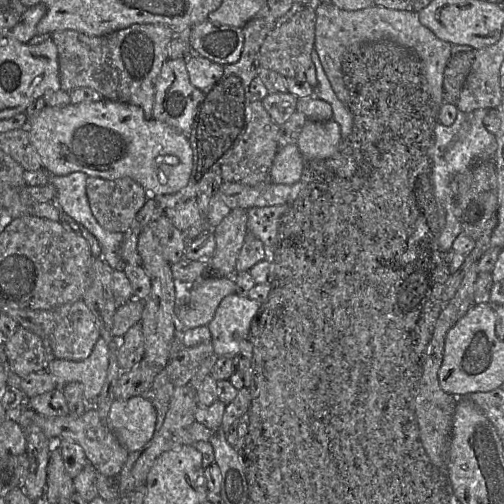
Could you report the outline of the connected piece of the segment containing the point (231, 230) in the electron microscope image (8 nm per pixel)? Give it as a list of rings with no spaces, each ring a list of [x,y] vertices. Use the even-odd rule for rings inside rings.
[[[234,209],[213,230],[216,247],[209,259],[210,275],[233,277],[236,261],[247,235],[248,213]]]

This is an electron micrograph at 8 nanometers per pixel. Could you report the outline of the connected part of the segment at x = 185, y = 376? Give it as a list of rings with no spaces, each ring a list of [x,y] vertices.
[[[211,342],[194,347],[181,347],[174,353],[167,366],[155,377],[148,394],[157,413],[155,432],[146,446],[129,454],[121,473],[117,476],[120,495],[131,495],[138,488],[143,487],[150,469],[163,453],[185,445],[194,445],[190,428],[196,421],[199,391],[204,380],[211,374],[217,359],[218,356]]]

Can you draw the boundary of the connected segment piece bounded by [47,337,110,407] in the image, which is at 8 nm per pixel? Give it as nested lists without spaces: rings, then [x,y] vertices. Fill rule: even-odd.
[[[103,338],[96,342],[90,356],[82,361],[54,359],[47,371],[59,387],[69,383],[81,383],[89,407],[99,397],[108,374],[110,346]]]

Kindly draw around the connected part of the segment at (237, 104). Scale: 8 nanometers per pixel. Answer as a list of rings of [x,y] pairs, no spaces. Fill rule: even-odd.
[[[257,16],[248,21],[242,28],[244,45],[240,59],[236,63],[230,64],[230,67],[223,66],[221,78],[207,90],[203,90],[203,99],[196,109],[189,135],[193,151],[193,169],[190,180],[184,188],[175,194],[149,195],[130,227],[123,233],[119,256],[124,264],[142,265],[142,258],[137,249],[138,237],[142,230],[147,225],[154,224],[167,208],[197,199],[207,190],[216,174],[220,173],[221,165],[231,155],[245,131],[249,86],[253,79],[257,77],[260,68],[260,47],[265,37],[275,27],[275,23],[274,20],[266,20]]]

